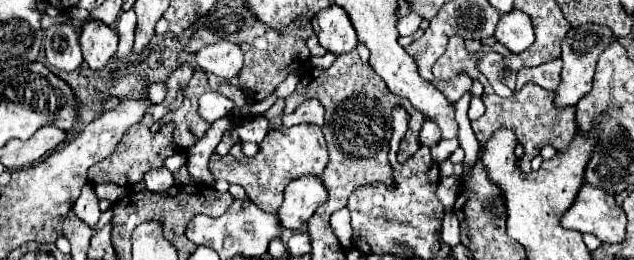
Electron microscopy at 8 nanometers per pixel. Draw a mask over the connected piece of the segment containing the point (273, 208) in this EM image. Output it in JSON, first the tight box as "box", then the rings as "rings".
{"box":[209,124,327,214],"rings":[[[299,124],[293,128],[271,128],[253,158],[243,156],[241,160],[235,160],[229,154],[211,154],[209,170],[215,180],[227,180],[229,184],[243,186],[251,202],[255,202],[261,210],[275,214],[283,200],[283,188],[301,176],[321,176],[327,160],[327,144],[321,128],[315,124]]]}

